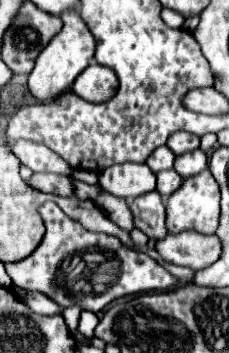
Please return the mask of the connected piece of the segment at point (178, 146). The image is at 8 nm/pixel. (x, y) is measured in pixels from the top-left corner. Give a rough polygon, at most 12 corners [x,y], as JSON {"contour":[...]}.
{"contour":[[174,132],[166,146],[178,156],[200,146],[190,132]]}

